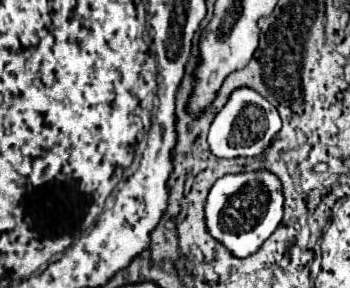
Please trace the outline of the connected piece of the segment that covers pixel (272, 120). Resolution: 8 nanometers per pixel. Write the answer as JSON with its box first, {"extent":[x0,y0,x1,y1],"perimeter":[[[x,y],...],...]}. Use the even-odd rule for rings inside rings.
{"extent":[209,87,281,157],"perimeter":[[[239,87],[215,115],[209,129],[209,147],[215,157],[253,157],[263,153],[279,129],[281,119],[277,109],[263,95],[251,91],[251,87]]]}

